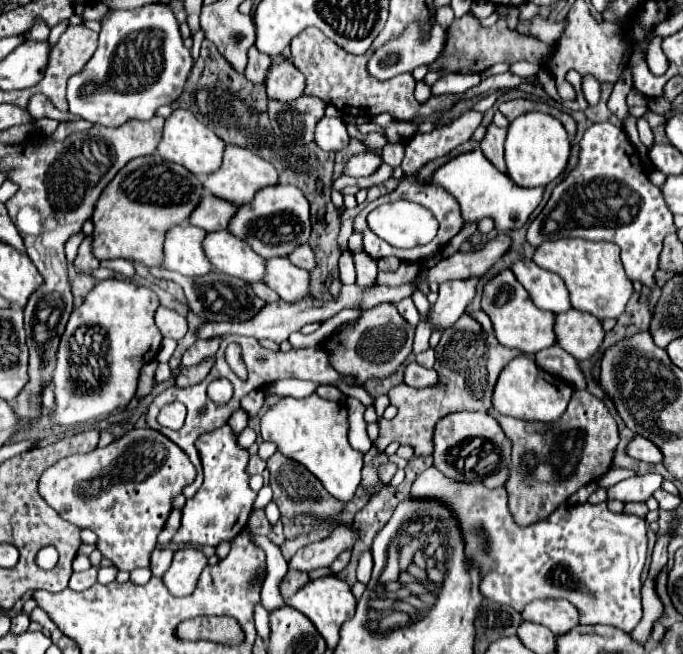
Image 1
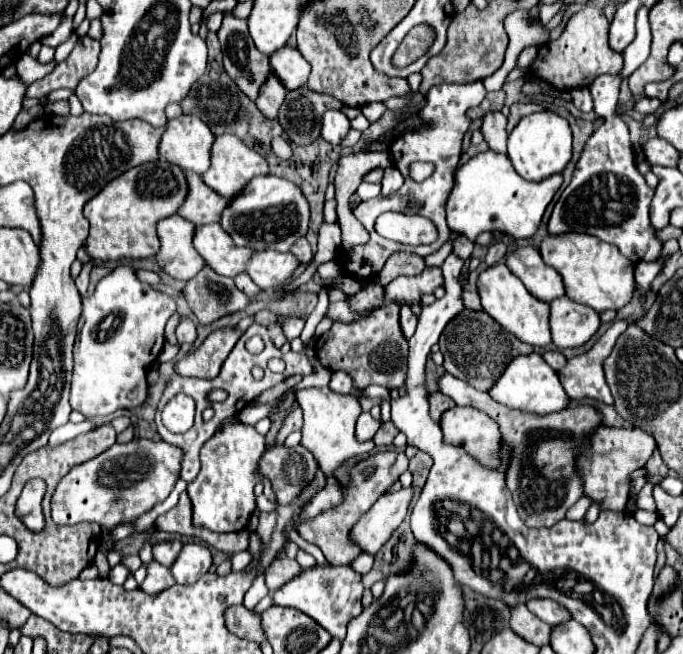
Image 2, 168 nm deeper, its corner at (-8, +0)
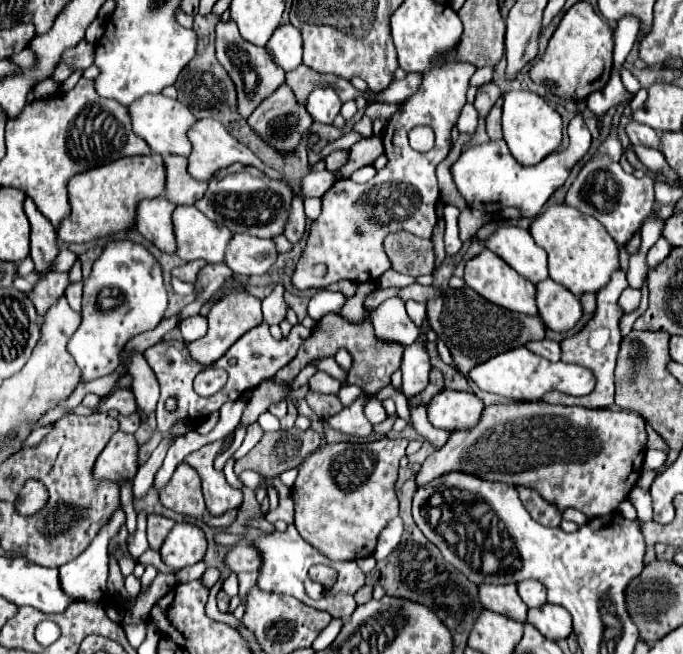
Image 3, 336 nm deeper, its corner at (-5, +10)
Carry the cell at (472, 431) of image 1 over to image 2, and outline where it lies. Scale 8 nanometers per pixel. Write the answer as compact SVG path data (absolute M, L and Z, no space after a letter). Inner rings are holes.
M453 406L441 414L439 424L447 442L465 446L465 450L485 466L501 466L501 458L497 458L501 434L497 422L493 422L489 414L469 406Z

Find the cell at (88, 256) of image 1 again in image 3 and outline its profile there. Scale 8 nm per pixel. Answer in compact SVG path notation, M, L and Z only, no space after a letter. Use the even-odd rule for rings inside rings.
M72 282L72 284L68 284L68 288L66 288L66 298L68 298L68 304L76 310L76 312L80 312L80 304L82 304L82 282Z

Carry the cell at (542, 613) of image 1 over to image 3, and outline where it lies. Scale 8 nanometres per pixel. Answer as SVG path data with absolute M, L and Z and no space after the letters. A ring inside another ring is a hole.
M524 580L518 584L518 594L520 598L528 604L528 608L540 608L542 604L546 604L546 588L536 582L536 580Z

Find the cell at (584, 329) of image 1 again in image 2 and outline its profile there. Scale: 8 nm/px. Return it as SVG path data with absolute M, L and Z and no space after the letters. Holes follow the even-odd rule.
M567 296L551 300L551 336L559 350L583 346L599 328L599 314Z

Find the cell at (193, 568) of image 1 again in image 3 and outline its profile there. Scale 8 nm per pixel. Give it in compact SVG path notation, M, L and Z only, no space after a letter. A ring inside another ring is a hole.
M178 522L160 548L162 562L172 570L192 566L198 560L202 560L204 554L206 554L206 536L196 524L188 522Z

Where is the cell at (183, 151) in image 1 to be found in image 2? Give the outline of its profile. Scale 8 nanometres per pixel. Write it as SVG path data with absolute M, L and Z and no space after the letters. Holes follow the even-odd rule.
M183 114L167 120L159 140L159 154L183 170L203 174L209 168L209 144L213 144L213 138L209 126L205 126L201 118Z

